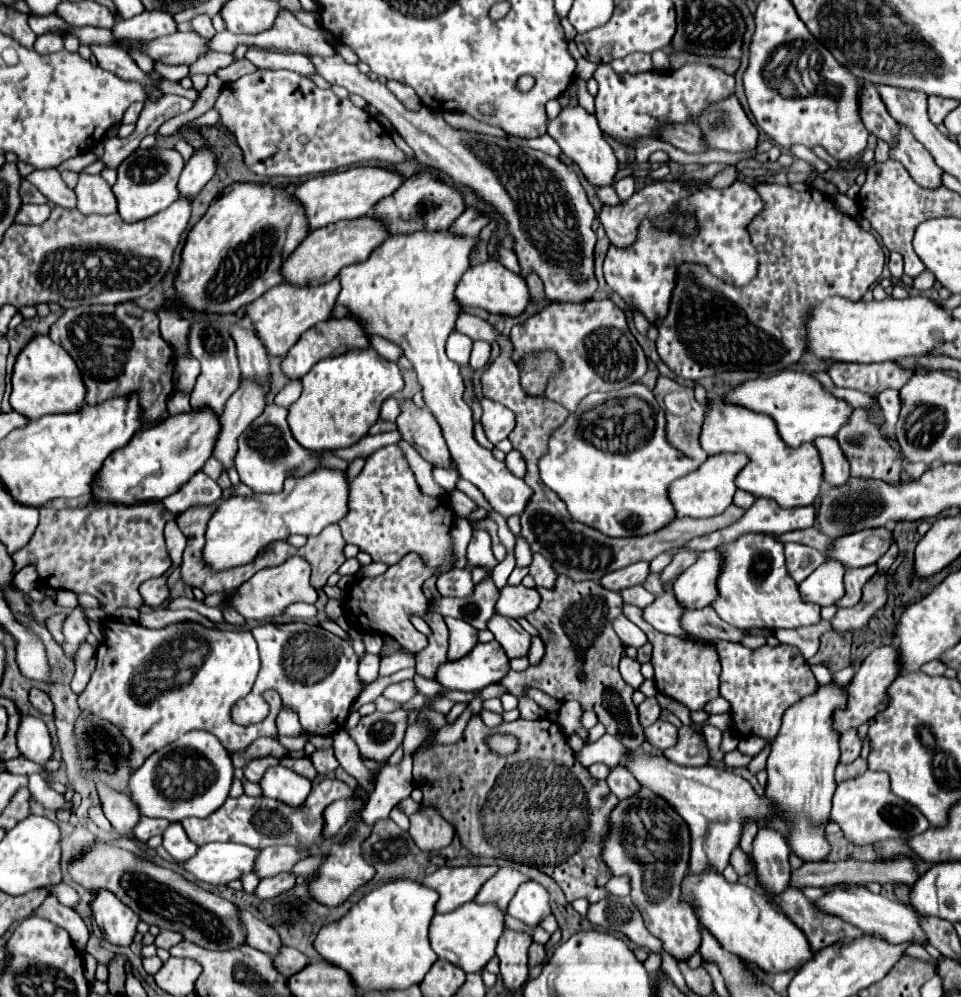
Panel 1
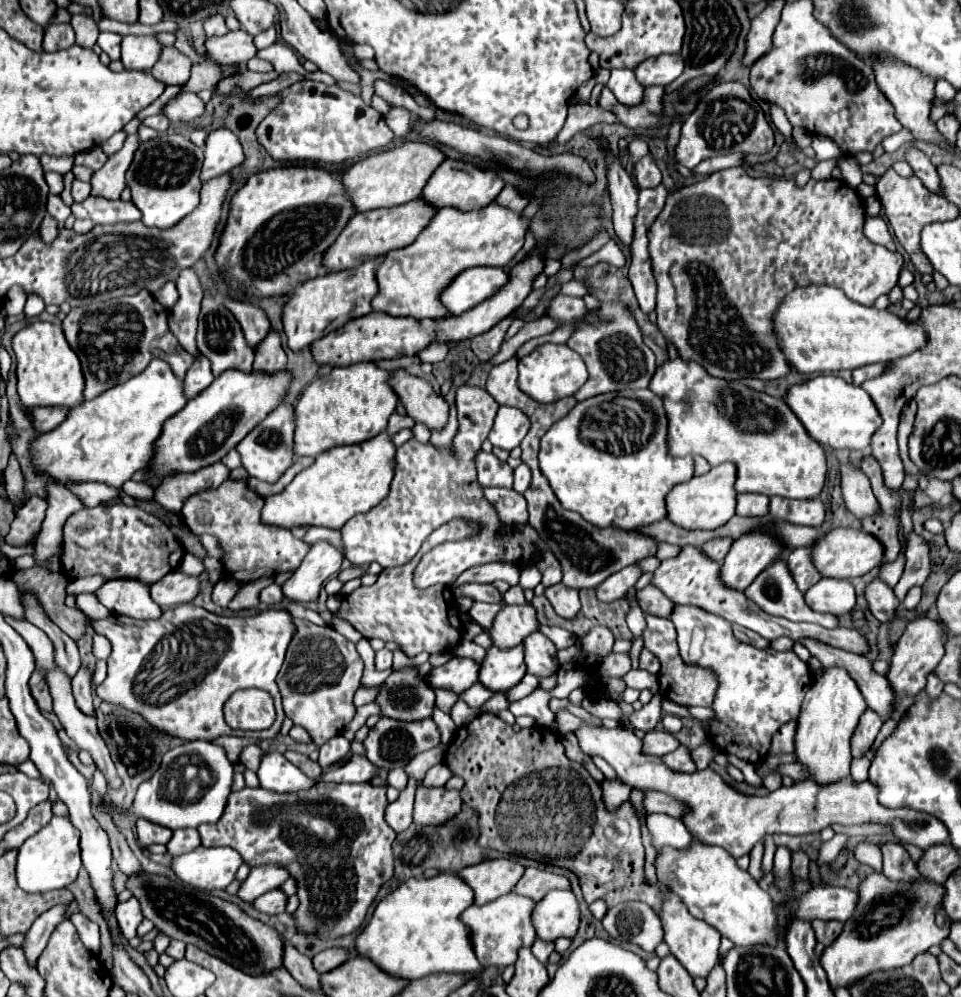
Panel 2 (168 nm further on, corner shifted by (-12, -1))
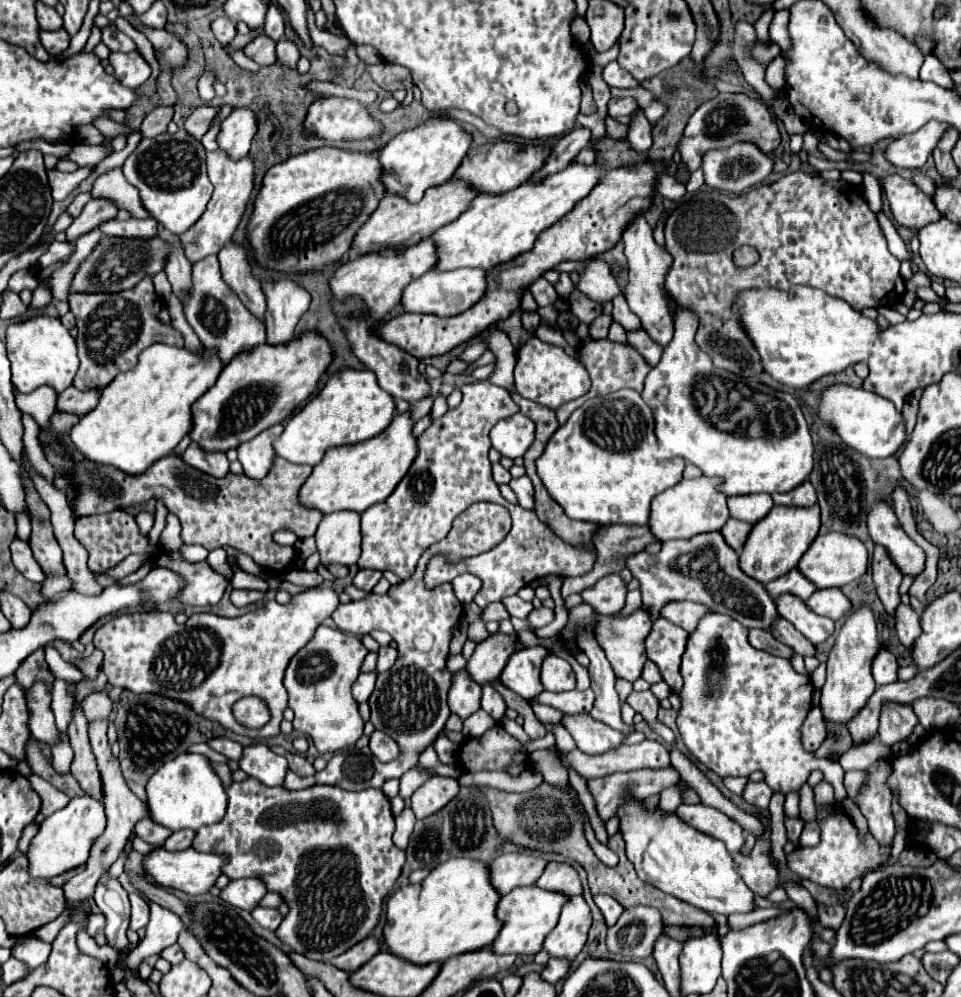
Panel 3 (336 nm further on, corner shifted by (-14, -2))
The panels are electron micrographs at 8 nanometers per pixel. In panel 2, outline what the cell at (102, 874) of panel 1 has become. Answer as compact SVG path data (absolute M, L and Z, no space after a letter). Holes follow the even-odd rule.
M144 870L128 876L126 888L140 902L144 918L152 920L162 934L186 944L194 944L252 976L260 976L282 966L280 934L276 934L276 930L272 930L268 924L250 918L238 904L192 888L184 882L170 880L168 876L150 874Z

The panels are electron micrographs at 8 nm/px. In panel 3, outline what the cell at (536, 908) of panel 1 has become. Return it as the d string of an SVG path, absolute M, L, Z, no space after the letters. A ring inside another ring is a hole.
M582 895L572 897L570 903L560 913L558 925L550 931L550 935L544 941L544 949L550 957L556 959L568 959L574 961L574 957L582 951L588 929L592 925L590 909Z

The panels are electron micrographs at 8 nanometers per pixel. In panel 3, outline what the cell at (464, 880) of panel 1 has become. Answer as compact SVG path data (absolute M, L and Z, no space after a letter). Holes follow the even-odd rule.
M506 853L500 855L490 863L490 873L492 873L492 885L506 895L518 885L534 885L540 875L544 873L544 867L548 865L546 859L534 857L534 855L524 855L524 853Z

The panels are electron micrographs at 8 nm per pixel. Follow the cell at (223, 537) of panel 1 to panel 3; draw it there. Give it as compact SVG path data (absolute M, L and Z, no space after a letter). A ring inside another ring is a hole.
M410 409L406 413L396 413L392 423L380 435L356 443L356 445L340 445L326 451L324 459L314 467L312 475L300 489L300 499L306 507L318 507L324 515L334 511L366 511L374 503L382 503L408 473L410 465L418 455L418 443L412 435L412 415Z

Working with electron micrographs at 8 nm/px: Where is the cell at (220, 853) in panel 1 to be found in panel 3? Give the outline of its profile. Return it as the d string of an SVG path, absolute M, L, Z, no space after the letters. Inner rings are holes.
M158 847L154 851L150 851L148 855L142 857L142 867L144 867L144 873L148 877L152 877L152 881L160 887L166 887L166 889L178 889L178 891L184 891L188 895L202 895L206 893L214 883L216 879L220 877L220 869L222 869L222 863L226 861L224 855L210 855L210 853L200 853L196 849L184 849L184 851L166 851L164 847Z

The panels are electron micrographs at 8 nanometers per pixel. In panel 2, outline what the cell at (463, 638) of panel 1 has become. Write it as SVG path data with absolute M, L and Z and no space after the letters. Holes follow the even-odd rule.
M454 656L444 666L432 668L426 680L434 688L450 688L460 694L478 680L478 662L474 658Z

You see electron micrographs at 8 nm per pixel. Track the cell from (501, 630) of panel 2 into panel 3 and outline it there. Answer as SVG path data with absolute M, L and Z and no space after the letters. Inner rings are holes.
M494 633L488 639L480 641L464 667L470 679L478 685L496 681L506 661L514 653L514 641L516 641L514 635L504 635L504 633Z

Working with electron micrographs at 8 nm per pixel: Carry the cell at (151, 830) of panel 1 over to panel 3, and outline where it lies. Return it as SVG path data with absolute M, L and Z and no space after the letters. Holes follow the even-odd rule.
M142 819L142 821L136 823L134 833L140 839L144 839L146 843L150 843L150 845L164 845L164 841L170 837L172 831L162 827L162 825L158 825L158 823L154 823L152 819Z

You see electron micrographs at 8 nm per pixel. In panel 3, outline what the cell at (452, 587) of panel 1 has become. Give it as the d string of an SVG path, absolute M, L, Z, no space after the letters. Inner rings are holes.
M518 595L506 597L506 599L502 599L502 603L506 605L508 613L510 613L512 617L518 617L518 619L526 619L526 617L528 617L528 613L534 609L534 607L532 607L532 603L522 601Z

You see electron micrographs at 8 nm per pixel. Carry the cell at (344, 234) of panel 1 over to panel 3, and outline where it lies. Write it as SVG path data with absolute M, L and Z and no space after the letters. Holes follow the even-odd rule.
M450 179L450 183L442 183L438 187L430 187L430 191L426 191L426 195L418 201L418 203L408 203L404 197L400 195L390 195L386 193L386 197L380 201L378 209L372 213L370 221L366 221L358 235L354 237L354 247L358 249L358 253L370 253L382 247L400 247L400 245L414 245L426 237L430 237L434 231L438 231L440 227L456 221L464 211L468 211L472 199L478 193L462 179Z

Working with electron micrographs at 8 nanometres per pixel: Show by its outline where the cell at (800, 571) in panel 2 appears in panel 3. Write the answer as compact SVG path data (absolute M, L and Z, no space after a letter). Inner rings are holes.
M792 569L790 573L766 583L766 591L772 599L776 599L784 593L790 593L790 595L796 595L802 601L806 601L816 591L816 587L798 569Z

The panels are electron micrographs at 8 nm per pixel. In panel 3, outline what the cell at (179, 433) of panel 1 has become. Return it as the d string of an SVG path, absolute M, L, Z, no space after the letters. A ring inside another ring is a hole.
M306 331L302 337L292 339L282 345L258 345L252 351L238 353L220 373L218 381L198 399L194 405L194 431L190 431L192 441L202 443L206 451L228 451L240 443L250 441L264 429L286 421L310 395L316 393L320 377L332 363L334 351L328 339L316 331Z

